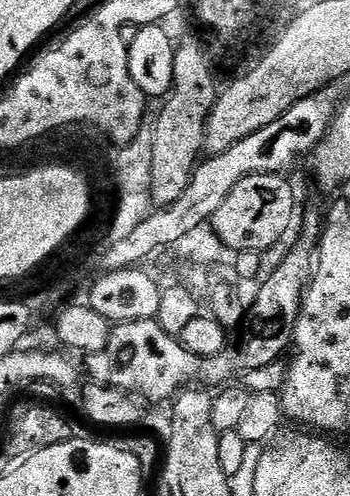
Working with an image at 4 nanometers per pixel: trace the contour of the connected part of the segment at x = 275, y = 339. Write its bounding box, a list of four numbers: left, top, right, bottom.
[85,214,323,402]

